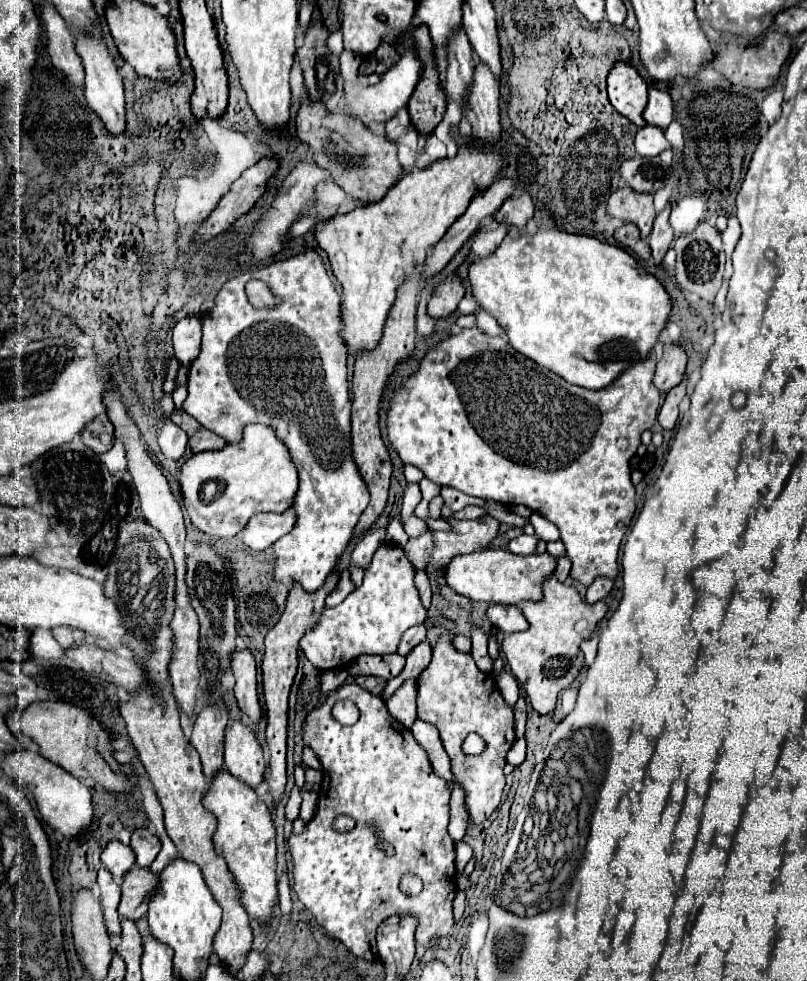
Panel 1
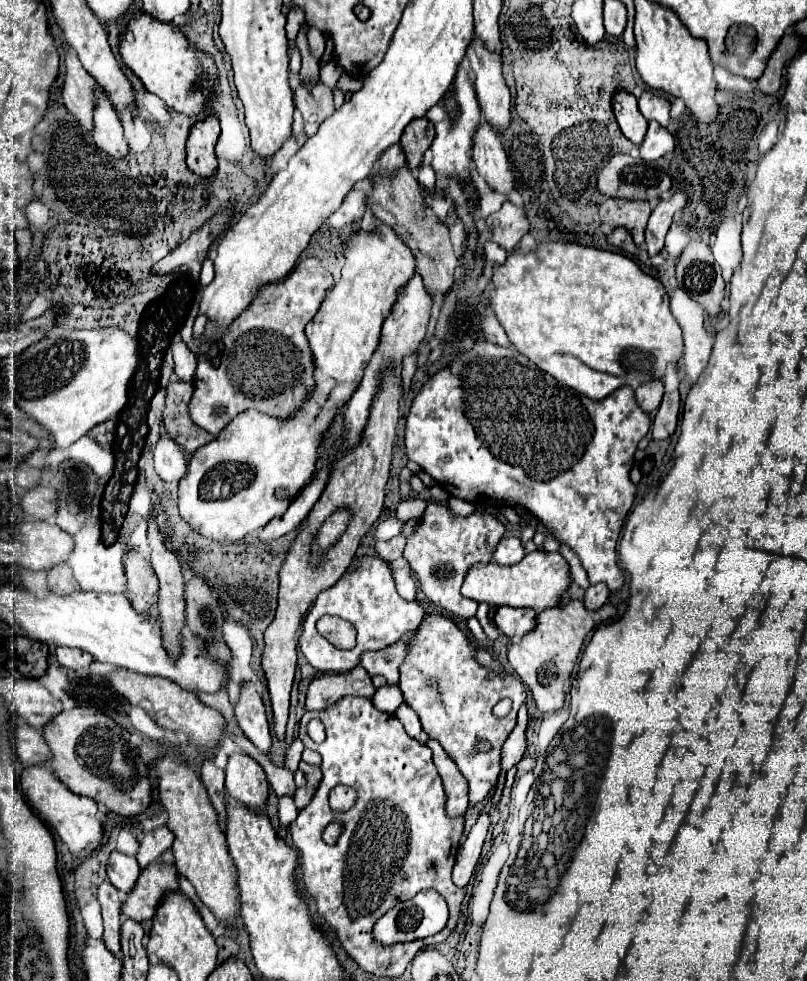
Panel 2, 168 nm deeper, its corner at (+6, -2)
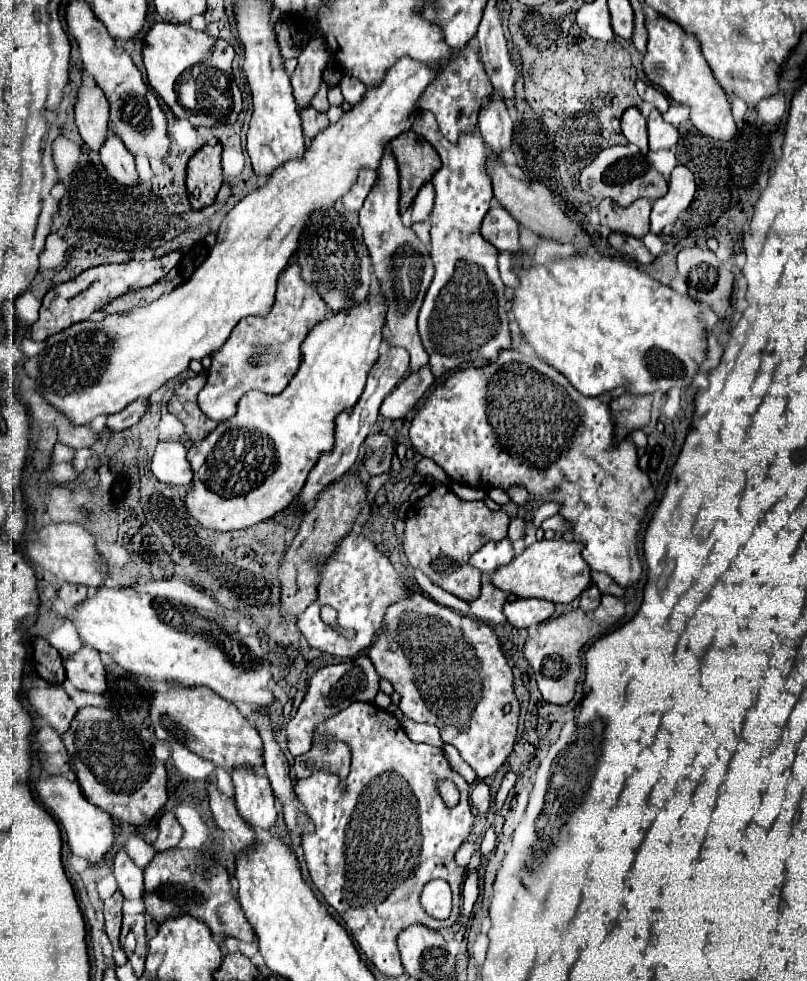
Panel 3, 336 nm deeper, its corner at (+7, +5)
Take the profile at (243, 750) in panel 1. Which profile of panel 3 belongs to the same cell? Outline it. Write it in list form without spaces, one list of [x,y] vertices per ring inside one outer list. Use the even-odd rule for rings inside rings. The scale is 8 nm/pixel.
[[[236,767],[232,771],[232,783],[240,815],[250,823],[250,827],[270,829],[276,821],[276,807],[268,777],[252,767]]]

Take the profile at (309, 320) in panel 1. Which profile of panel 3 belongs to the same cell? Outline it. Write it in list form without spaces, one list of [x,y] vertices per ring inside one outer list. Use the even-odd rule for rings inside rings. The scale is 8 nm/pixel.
[[[298,263],[288,265],[278,277],[276,301],[266,317],[244,317],[224,343],[224,347],[214,353],[212,365],[208,369],[208,381],[198,393],[200,409],[216,423],[226,421],[236,413],[236,403],[246,391],[262,391],[268,395],[278,395],[286,389],[290,379],[300,367],[300,343],[318,319],[328,315],[328,307],[316,287],[302,279],[302,269]]]

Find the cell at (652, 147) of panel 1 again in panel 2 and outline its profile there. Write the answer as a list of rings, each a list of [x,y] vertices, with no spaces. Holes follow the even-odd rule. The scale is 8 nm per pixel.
[[[649,122],[647,136],[645,136],[643,144],[639,146],[641,158],[647,160],[647,162],[653,162],[653,160],[665,156],[667,152],[673,152],[673,148],[675,148],[675,140],[673,140],[673,136],[671,136],[661,124]]]

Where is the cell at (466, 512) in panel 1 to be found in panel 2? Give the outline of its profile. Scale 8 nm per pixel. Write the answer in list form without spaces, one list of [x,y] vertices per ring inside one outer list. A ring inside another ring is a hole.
[[[451,496],[451,498],[447,500],[447,504],[449,504],[449,508],[451,508],[455,514],[459,514],[459,516],[469,516],[469,514],[475,512],[475,504],[471,504],[471,502],[467,502],[467,500],[459,500],[459,498],[455,498],[455,496]]]

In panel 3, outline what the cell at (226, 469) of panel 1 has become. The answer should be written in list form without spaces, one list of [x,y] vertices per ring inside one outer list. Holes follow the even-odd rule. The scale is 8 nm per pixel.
[[[376,285],[368,293],[368,299],[352,307],[350,311],[330,313],[324,321],[318,321],[306,341],[302,343],[302,365],[290,385],[280,395],[246,393],[238,401],[234,417],[218,423],[218,427],[204,437],[202,443],[194,443],[188,451],[188,461],[194,471],[190,491],[184,497],[188,513],[204,527],[212,531],[236,531],[248,529],[260,521],[266,521],[286,509],[298,495],[310,469],[320,453],[330,451],[334,445],[334,417],[356,405],[360,399],[368,373],[380,357],[386,325],[386,299]]]

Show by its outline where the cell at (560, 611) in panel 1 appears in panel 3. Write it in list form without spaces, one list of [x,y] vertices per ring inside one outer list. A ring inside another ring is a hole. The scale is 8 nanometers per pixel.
[[[602,595],[602,603],[596,611],[570,611],[560,617],[552,617],[538,625],[538,631],[534,637],[530,637],[524,643],[524,659],[532,667],[538,689],[548,703],[566,705],[574,697],[574,687],[580,677],[580,651],[586,645],[586,641],[604,635],[608,627],[612,627],[620,617],[624,615],[624,601],[614,595]]]

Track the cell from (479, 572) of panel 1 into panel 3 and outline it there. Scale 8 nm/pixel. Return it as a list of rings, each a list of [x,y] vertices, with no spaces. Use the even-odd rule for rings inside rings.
[[[552,539],[552,541],[536,541],[522,555],[518,555],[512,563],[496,569],[490,577],[492,585],[504,593],[516,595],[518,599],[546,599],[550,603],[572,603],[592,581],[590,581],[590,567],[580,555],[582,543],[566,541],[566,539]]]

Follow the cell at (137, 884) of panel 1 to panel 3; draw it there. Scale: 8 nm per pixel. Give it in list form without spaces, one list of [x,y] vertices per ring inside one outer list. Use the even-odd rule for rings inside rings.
[[[168,849],[154,855],[150,865],[144,869],[144,905],[146,913],[162,923],[166,917],[178,917],[178,913],[192,913],[198,921],[206,923],[212,933],[230,935],[242,941],[254,941],[250,923],[246,921],[240,905],[234,901],[230,891],[230,877],[224,867],[216,865],[210,879],[204,879],[204,871],[212,869],[216,861],[204,859],[200,851],[192,849]]]

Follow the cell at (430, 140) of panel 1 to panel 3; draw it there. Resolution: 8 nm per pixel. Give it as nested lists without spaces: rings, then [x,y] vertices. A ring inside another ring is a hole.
[[[426,183],[426,185],[422,185],[418,197],[414,199],[412,223],[422,223],[430,215],[432,205],[434,205],[434,187],[432,187],[432,183]]]

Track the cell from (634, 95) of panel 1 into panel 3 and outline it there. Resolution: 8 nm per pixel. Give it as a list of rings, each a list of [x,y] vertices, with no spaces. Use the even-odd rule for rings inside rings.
[[[628,107],[622,115],[622,131],[626,135],[626,139],[634,145],[638,145],[638,149],[642,153],[648,151],[648,131],[646,131],[646,119],[642,115],[642,111],[638,107]]]

